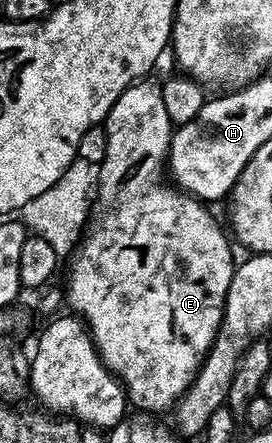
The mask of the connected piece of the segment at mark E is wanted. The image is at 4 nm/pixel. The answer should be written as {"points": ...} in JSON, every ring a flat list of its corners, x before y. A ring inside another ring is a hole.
{"points":[[142,78,123,90,105,115,103,127,107,134,107,154,100,165,96,215,68,261,69,285,63,292,67,304,69,300,74,308,70,309,84,320,101,361,121,381,128,403,146,414,162,414,168,413,193,384,213,339,217,337,235,259,229,249,230,237,221,233,216,218,205,209,208,207,196,196,161,181,161,172,163,176,167,168,169,139,173,137,175,125,167,118,161,84,151,81]]}

